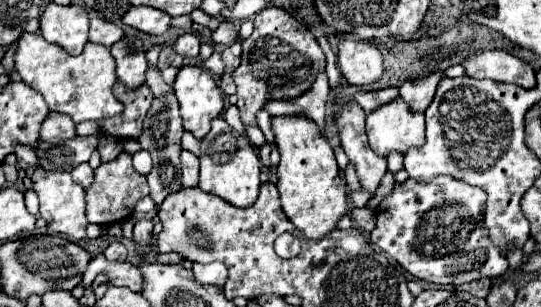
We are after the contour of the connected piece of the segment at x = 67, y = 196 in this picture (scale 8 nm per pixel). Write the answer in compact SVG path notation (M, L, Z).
M37 168L31 176L33 190L39 196L39 216L45 218L47 228L55 234L63 234L71 240L85 238L87 218L85 218L85 190L71 180L69 172L47 172Z

